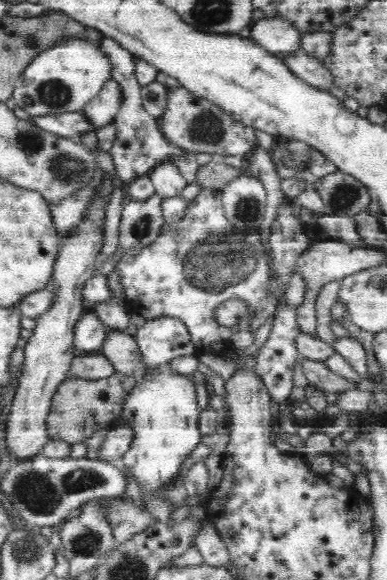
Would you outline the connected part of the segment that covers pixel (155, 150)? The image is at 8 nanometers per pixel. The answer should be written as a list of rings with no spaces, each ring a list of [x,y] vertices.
[[[104,36],[97,44],[100,54],[104,54],[109,59],[112,65],[113,78],[119,83],[123,92],[123,104],[121,109],[117,111],[117,117],[114,123],[117,124],[117,142],[112,146],[110,153],[114,160],[117,174],[124,180],[125,183],[135,180],[137,177],[148,176],[149,173],[161,162],[167,160],[169,156],[181,156],[181,149],[169,143],[164,135],[159,131],[157,120],[149,116],[149,113],[144,108],[141,90],[142,87],[138,84],[137,59],[125,50],[115,39]]]

